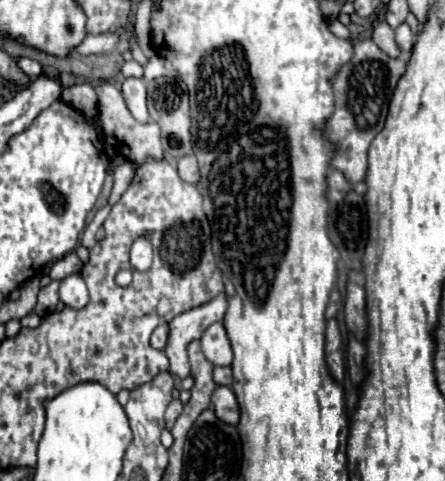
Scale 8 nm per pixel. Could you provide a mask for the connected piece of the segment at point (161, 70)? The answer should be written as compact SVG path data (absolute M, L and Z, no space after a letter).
M154 56L154 58L150 58L150 62L146 64L142 80L144 80L144 82L150 82L150 80L154 80L154 78L158 78L158 76L164 76L164 74L166 74L164 58L162 58L162 56Z

